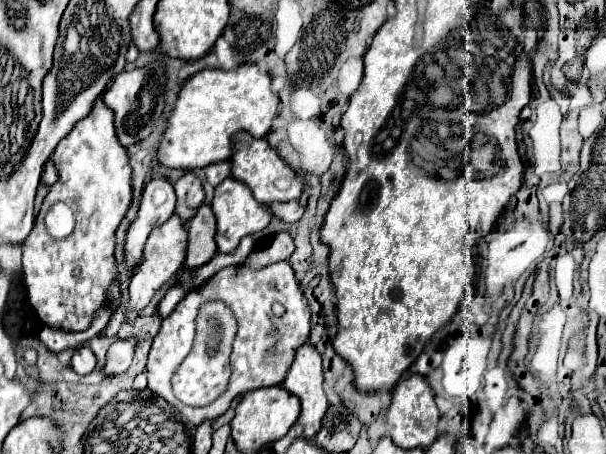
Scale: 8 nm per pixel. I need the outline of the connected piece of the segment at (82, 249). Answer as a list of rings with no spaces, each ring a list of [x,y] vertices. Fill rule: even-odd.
[[[103,95],[87,119],[81,119],[59,143],[51,161],[59,169],[59,179],[49,187],[43,209],[25,239],[23,279],[29,303],[45,325],[65,331],[85,331],[95,311],[107,301],[107,289],[117,275],[115,229],[131,203],[131,167],[127,149],[115,133],[115,115],[103,103]],[[57,201],[67,203],[75,213],[75,229],[65,239],[53,239],[45,231],[45,213]]]

